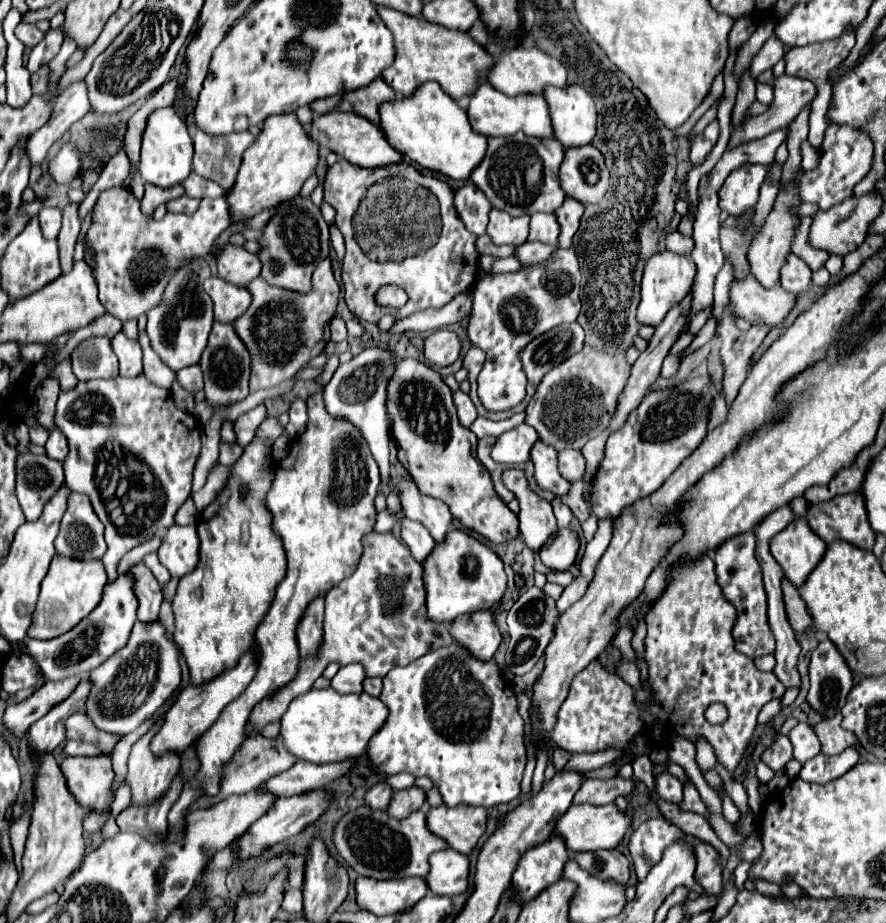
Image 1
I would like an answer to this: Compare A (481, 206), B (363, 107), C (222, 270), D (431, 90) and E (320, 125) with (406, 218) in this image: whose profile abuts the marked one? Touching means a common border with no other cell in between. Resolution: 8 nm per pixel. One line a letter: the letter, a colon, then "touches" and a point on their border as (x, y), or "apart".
A: touches (461, 219)
B: apart
C: apart
D: touches (409, 162)
E: touches (368, 167)

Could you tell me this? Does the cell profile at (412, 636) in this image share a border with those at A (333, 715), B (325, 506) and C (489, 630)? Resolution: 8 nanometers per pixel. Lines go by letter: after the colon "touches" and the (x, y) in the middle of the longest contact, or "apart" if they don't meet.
A: touches (293, 699)
B: touches (267, 694)
C: touches (451, 634)

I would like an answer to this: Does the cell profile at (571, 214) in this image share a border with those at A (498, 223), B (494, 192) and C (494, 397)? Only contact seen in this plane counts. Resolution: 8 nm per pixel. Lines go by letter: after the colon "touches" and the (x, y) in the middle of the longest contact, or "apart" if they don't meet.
A: apart
B: touches (561, 204)
C: touches (564, 247)

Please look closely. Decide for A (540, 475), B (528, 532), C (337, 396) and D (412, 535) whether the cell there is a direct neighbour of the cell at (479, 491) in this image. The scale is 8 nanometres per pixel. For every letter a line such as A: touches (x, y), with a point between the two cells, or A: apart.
A: apart
B: touches (518, 525)
C: touches (387, 398)
D: apart

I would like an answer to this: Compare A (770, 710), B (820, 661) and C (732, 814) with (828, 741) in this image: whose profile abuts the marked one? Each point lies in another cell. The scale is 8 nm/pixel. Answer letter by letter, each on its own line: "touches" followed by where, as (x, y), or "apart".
A: apart
B: touches (832, 715)
C: apart

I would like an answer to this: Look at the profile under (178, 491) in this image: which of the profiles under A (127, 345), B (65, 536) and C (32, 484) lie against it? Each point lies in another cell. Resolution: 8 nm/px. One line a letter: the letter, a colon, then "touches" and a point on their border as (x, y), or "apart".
A: touches (130, 376)
B: touches (97, 517)
C: touches (63, 471)

